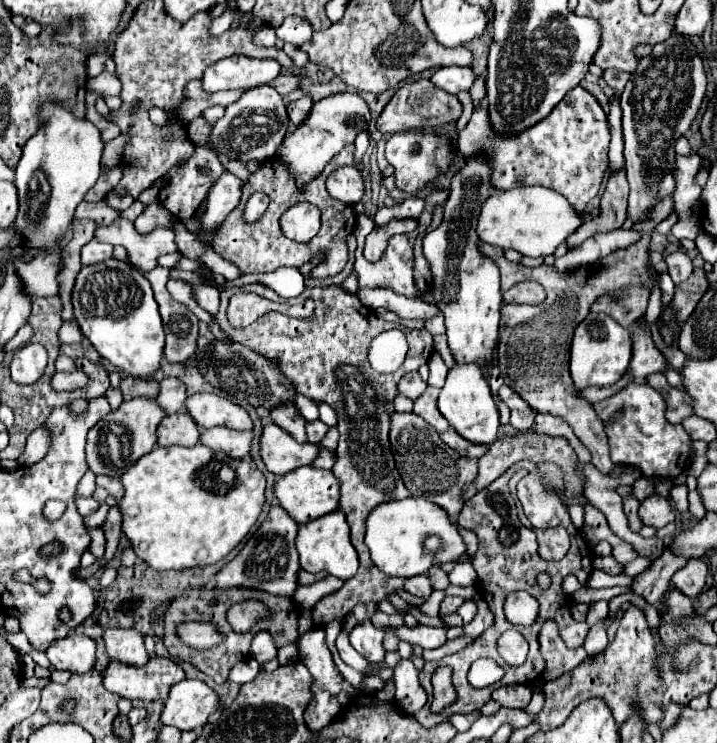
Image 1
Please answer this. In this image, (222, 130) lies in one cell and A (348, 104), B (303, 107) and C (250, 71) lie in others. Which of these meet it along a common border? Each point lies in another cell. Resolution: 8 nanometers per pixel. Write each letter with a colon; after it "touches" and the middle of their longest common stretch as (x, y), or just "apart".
A: touches (281, 142)
B: touches (287, 115)
C: touches (258, 85)

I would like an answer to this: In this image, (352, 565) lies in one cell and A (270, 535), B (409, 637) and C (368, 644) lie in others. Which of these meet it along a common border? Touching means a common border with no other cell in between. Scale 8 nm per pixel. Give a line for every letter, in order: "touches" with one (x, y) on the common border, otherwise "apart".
A: touches (296, 547)
B: apart
C: apart

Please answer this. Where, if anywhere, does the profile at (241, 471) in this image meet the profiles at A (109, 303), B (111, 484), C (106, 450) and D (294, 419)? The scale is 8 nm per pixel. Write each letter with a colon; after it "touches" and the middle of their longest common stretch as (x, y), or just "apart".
A: apart
B: touches (124, 490)
C: touches (138, 461)
D: apart

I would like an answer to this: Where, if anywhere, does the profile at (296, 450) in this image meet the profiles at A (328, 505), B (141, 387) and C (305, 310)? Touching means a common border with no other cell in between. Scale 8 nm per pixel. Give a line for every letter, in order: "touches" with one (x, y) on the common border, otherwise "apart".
A: touches (294, 470)
B: apart
C: apart

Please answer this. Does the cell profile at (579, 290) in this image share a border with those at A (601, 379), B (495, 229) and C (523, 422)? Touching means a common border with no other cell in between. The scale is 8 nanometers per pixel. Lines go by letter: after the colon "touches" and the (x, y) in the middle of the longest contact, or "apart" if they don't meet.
A: touches (569, 351)
B: touches (492, 245)
C: touches (521, 397)

